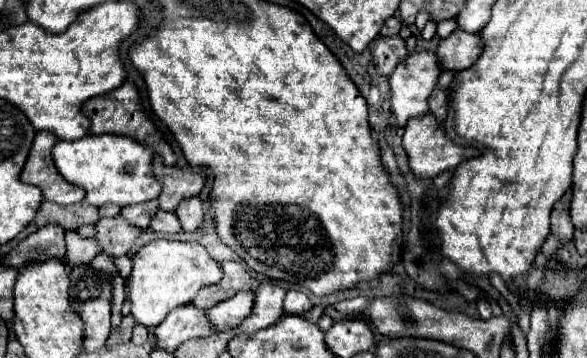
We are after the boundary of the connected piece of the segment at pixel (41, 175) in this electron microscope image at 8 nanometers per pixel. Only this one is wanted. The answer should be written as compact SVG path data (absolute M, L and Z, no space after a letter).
M40 131L34 139L32 151L28 155L26 167L20 175L22 183L30 183L42 189L44 199L54 201L58 205L70 205L84 199L86 191L80 187L68 185L64 177L60 177L54 161L52 161L52 147L58 143L58 137L52 131Z

